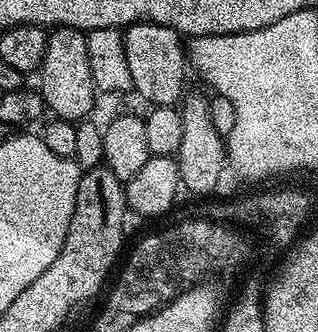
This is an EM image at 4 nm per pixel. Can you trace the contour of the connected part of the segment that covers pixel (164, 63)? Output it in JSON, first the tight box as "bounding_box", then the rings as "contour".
{"bounding_box":[123,22,187,107],"contour":[[[136,22],[134,26],[124,27],[123,41],[127,68],[131,68],[135,94],[138,94],[143,101],[149,102],[150,107],[177,106],[186,93],[187,46],[182,35],[159,24]]]}

